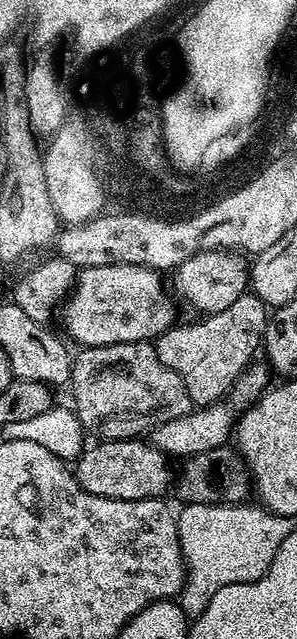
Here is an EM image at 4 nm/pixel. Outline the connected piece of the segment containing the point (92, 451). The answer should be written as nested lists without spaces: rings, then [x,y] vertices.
[[[147,439],[100,440],[92,443],[74,462],[76,481],[90,494],[115,500],[146,500],[163,497],[167,488],[169,491],[174,476],[173,469],[172,472],[168,469],[169,457]]]

